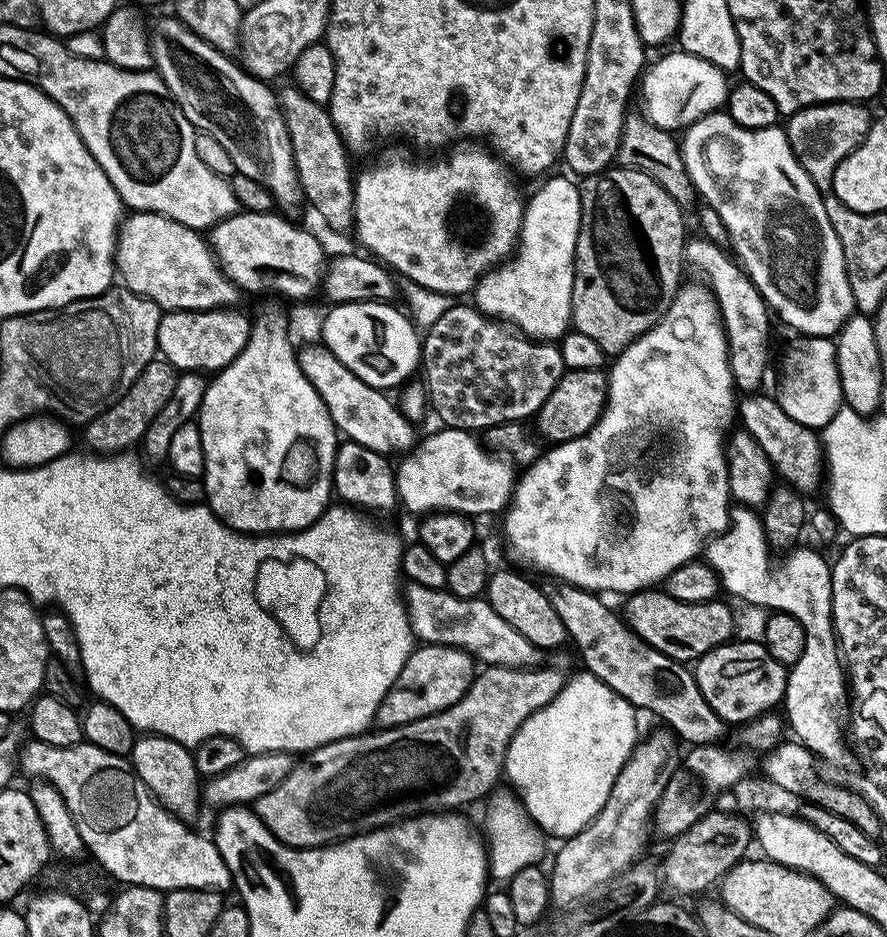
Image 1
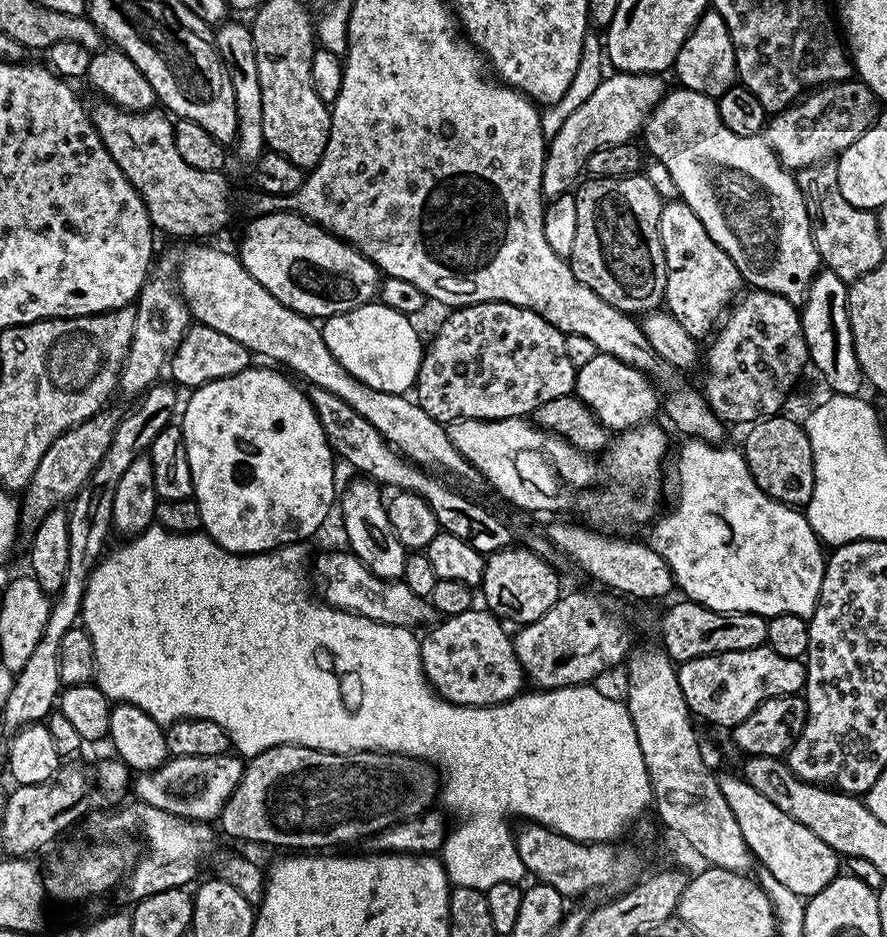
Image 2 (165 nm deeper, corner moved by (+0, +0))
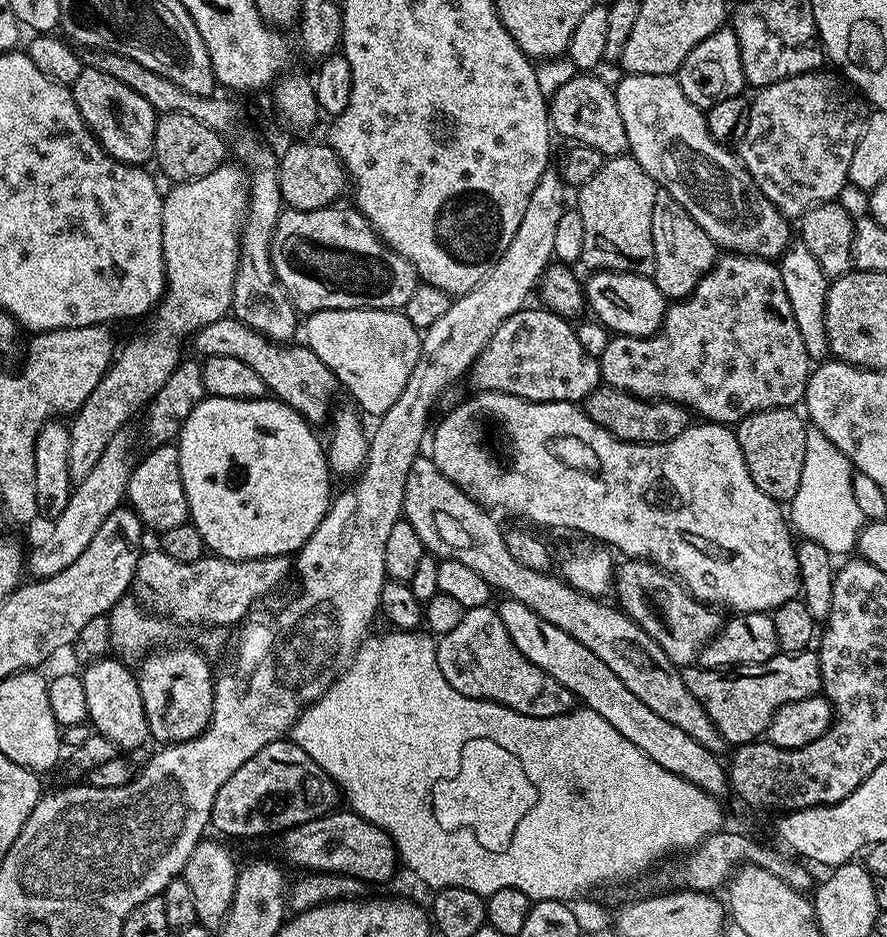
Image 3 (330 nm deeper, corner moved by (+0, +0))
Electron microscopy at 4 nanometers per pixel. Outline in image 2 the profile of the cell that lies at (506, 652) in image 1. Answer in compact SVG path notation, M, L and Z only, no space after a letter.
M350 550L344 552L324 552L316 560L316 576L314 572L314 580L320 583L319 595L322 597L323 603L331 604L334 608L341 608L347 612L357 612L360 616L370 618L379 624L389 624L390 626L398 626L399 628L415 629L416 624L427 625L428 619L434 616L434 609L425 597L416 596L414 590L410 590L410 586L406 586L400 580L383 580L374 575L364 563L356 557Z

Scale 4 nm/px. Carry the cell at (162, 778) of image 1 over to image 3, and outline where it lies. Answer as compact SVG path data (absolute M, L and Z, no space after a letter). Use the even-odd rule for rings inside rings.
M105 658L94 660L82 672L86 686L86 710L91 727L99 735L110 738L117 749L136 748L143 740L149 739L146 710L142 706L140 681L137 673L127 668L125 661L120 658ZM124 663L124 664L123 664ZM96 727L96 728L95 728Z

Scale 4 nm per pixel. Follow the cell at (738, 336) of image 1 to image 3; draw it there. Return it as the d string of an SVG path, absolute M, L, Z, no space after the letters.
M660 190L656 193L654 214L652 215L652 237L656 268L652 272L658 290L669 301L683 300L698 286L698 282L716 265L718 245L694 222L694 218L674 199L669 192Z

